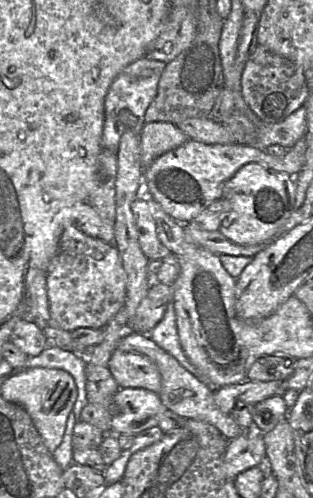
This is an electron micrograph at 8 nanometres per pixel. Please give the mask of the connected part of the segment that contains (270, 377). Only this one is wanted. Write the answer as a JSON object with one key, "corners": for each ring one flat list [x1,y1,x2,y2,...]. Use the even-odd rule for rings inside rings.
{"corners":[[264,355,259,357,247,373,248,381,284,381,294,371,296,358,290,355]]}

